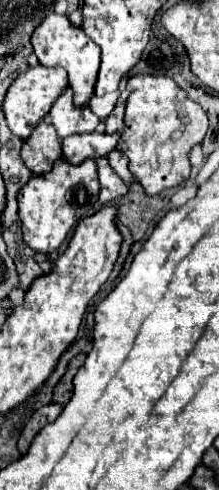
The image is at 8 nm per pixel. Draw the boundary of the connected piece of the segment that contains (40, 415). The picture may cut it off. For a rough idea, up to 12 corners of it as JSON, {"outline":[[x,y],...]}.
{"outline":[[57,403],[37,409],[27,421],[19,451],[27,453],[33,437],[61,415]]}

